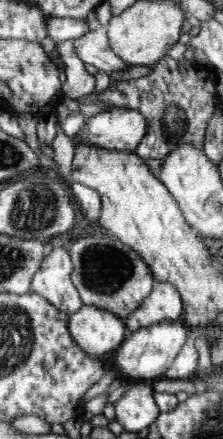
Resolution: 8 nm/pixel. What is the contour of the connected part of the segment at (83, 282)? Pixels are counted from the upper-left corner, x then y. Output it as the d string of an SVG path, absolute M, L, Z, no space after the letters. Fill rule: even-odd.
M97 224L92 237L82 237L68 246L70 257L72 257L72 283L84 305L102 307L106 311L113 312L116 316L125 319L138 306L142 305L144 298L155 286L155 280L150 273L150 267L125 243L122 243L116 235L106 237L103 228Z

